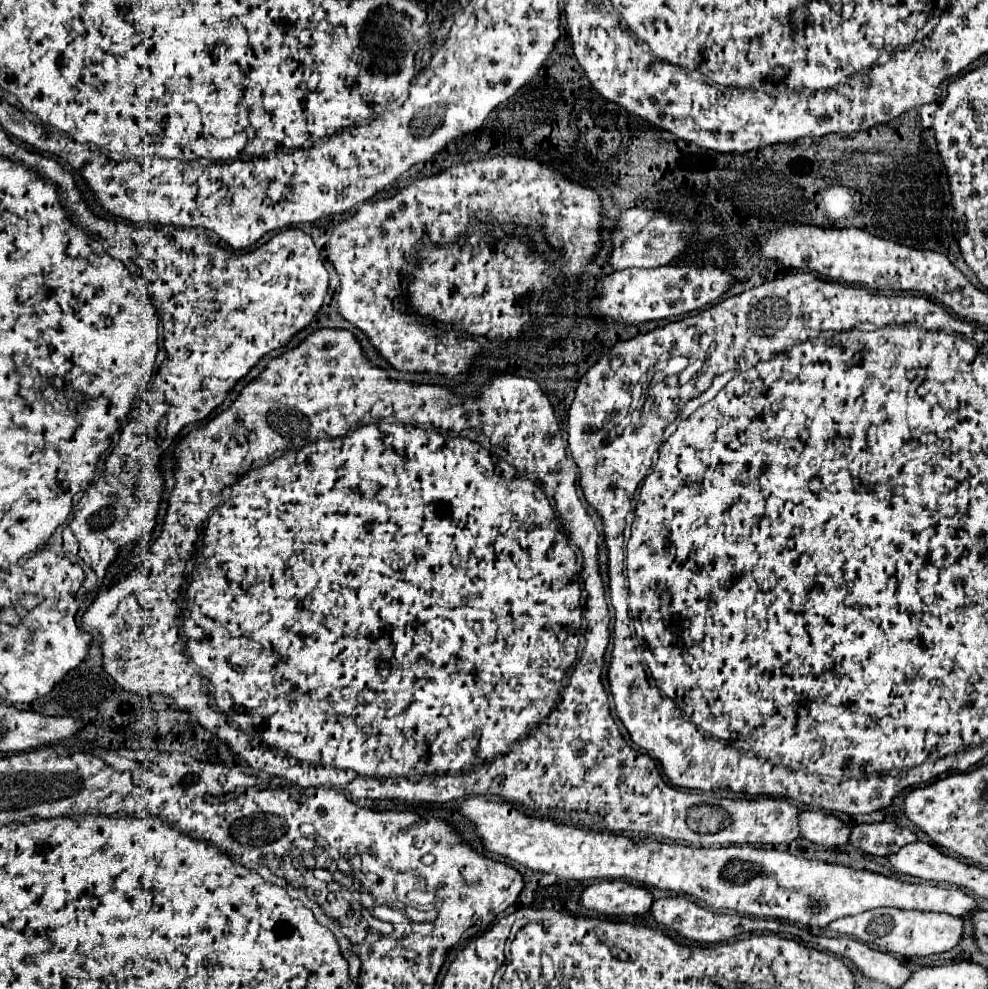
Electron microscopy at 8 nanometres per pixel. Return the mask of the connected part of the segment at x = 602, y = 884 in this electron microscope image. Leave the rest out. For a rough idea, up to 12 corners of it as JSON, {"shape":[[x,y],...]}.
{"shape":[[599,881],[579,899],[607,917],[643,915],[653,895],[627,881]]}

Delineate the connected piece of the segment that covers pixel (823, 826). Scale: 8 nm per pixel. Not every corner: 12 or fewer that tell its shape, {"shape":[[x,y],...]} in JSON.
{"shape":[[823,811],[799,813],[799,837],[825,847],[849,841],[851,827]]}

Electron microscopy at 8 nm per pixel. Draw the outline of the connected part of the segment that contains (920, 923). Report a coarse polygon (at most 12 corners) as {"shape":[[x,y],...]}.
{"shape":[[879,907],[831,931],[903,957],[953,949],[961,917]]}

